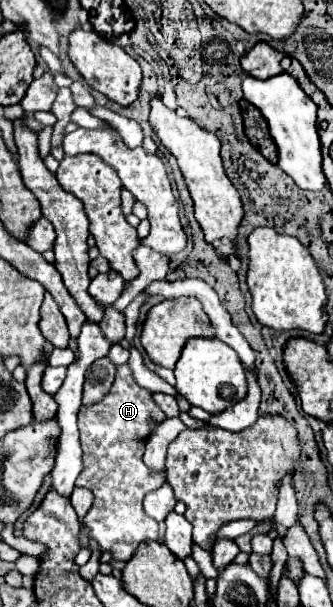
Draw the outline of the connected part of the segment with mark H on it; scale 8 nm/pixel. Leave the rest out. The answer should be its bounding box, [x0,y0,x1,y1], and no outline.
[76,364,166,562]

